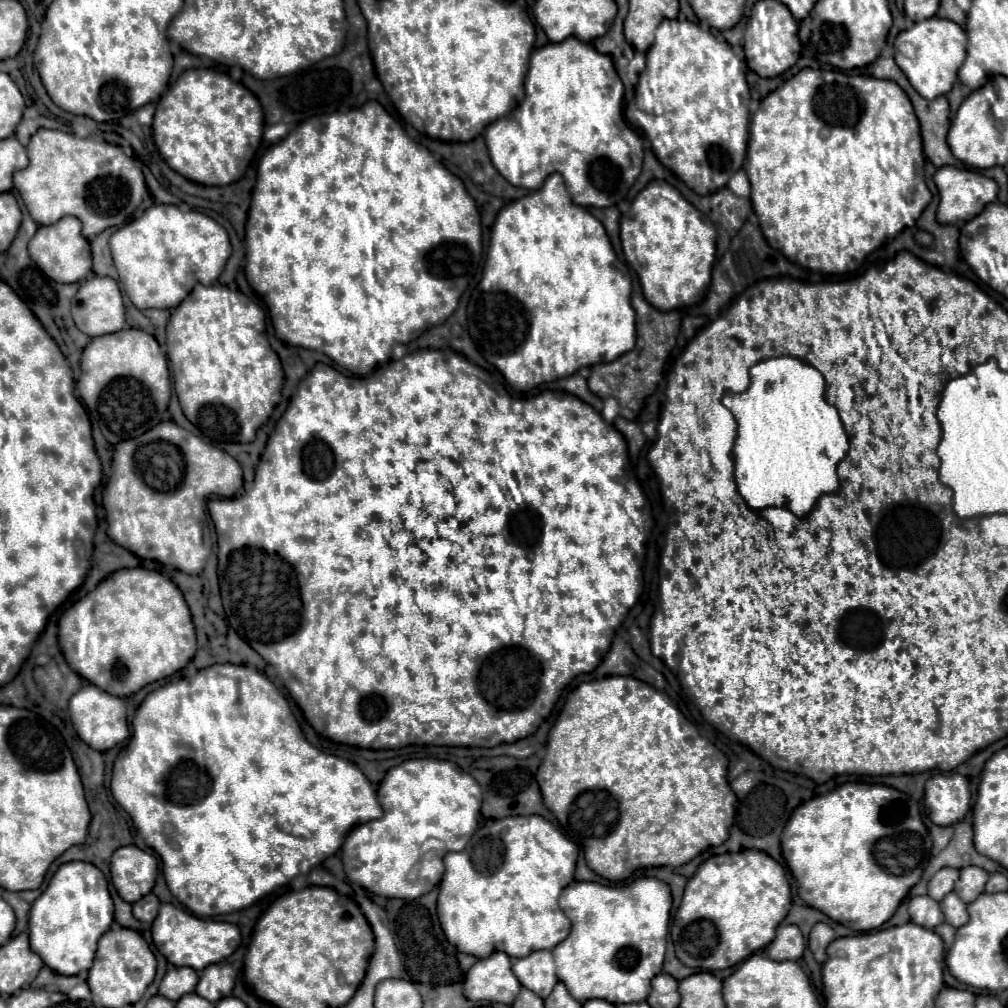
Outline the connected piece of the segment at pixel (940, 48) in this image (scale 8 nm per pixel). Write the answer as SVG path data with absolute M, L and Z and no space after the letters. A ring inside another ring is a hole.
M934 16L934 18L928 18L924 22L918 22L912 28L908 28L908 30L904 30L904 32L898 34L898 38L894 42L894 46L896 46L894 60L900 66L900 70L904 70L906 78L912 82L914 90L920 96L932 100L936 96L948 94L950 88L952 88L952 84L956 82L958 68L964 62L966 42L968 42L968 38L966 38L964 30L958 24ZM902 44L912 44L914 46L916 52L914 52L912 58L908 58L908 56L904 56L900 52L900 46Z

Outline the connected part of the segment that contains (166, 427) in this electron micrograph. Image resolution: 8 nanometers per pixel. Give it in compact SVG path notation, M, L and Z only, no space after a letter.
M162 422L132 440L124 440L114 448L112 476L104 490L104 508L108 520L108 536L118 546L130 550L142 560L156 560L160 564L170 564L184 574L202 574L210 550L202 540L204 508L196 508L196 498L232 498L242 490L242 468L224 450L206 444L192 432L180 428L174 422Z

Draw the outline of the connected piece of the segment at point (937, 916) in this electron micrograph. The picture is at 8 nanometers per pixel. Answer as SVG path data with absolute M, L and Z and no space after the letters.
M914 896L908 902L908 912L912 916L912 922L924 928L936 928L944 922L944 914L940 910L940 904L932 900L930 896Z

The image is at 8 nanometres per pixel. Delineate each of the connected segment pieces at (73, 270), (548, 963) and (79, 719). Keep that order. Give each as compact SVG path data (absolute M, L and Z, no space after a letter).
M64 216L56 224L40 226L28 244L28 252L30 252L30 258L36 262L36 266L54 282L62 282L62 284L80 282L88 278L92 272L90 246L88 246L88 240L80 234L80 220L74 216Z
M548 950L532 952L526 958L514 958L512 972L524 988L532 990L540 998L548 998L558 982L554 956Z
M84 684L74 694L70 698L68 710L70 710L70 718L72 718L72 724L74 724L74 730L78 732L78 736L90 748L94 748L98 752L106 752L130 736L128 722L126 722L126 706L124 706L122 698L116 698L116 696L100 690L94 684Z

